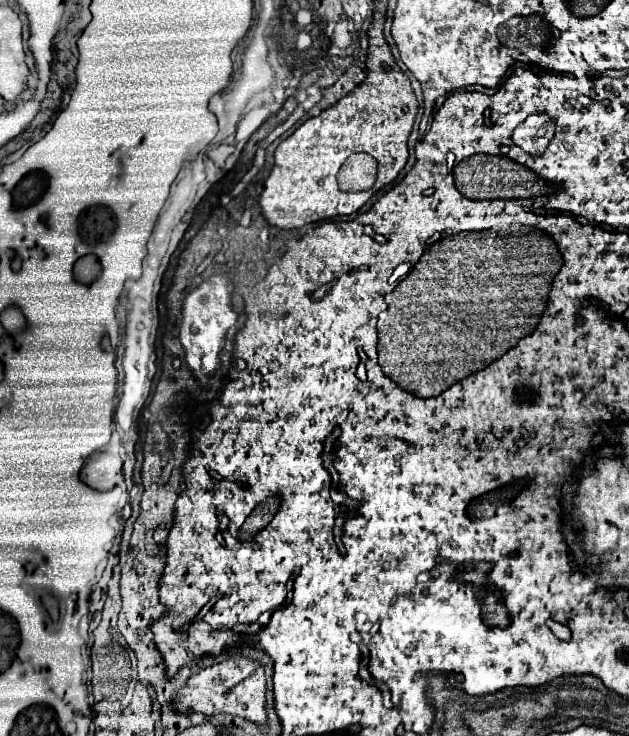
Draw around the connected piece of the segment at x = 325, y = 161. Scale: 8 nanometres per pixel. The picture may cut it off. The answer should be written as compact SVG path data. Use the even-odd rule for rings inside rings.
M388 44L368 50L368 78L346 94L340 102L324 110L320 116L308 118L276 148L276 164L264 182L260 196L262 214L270 226L292 230L312 222L320 222L334 216L348 216L358 212L382 186L390 184L406 166L409 149L406 140L412 132L416 118L416 96L410 80L396 66ZM376 84L382 86L376 86ZM372 122L372 128L370 128ZM366 152L378 162L376 184L362 194L346 194L336 184L336 174L348 154Z

